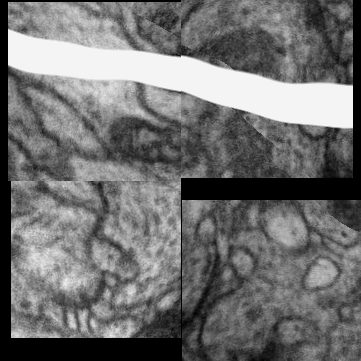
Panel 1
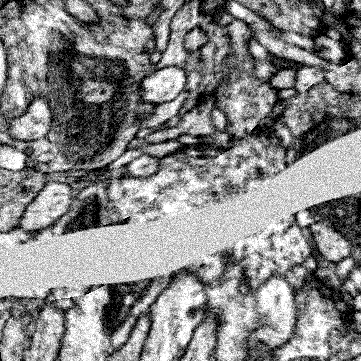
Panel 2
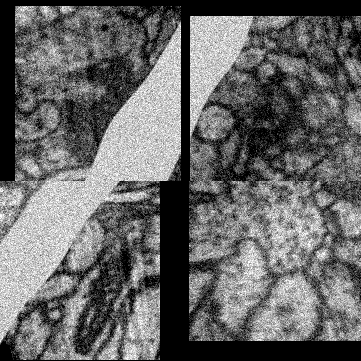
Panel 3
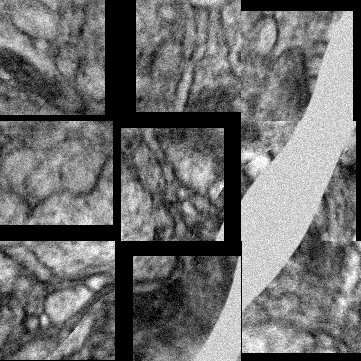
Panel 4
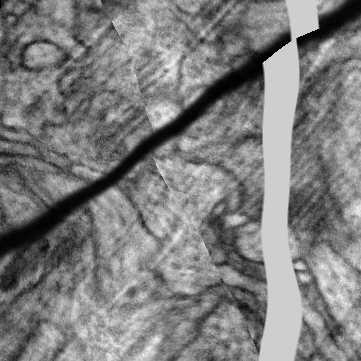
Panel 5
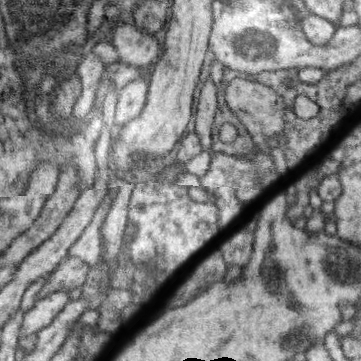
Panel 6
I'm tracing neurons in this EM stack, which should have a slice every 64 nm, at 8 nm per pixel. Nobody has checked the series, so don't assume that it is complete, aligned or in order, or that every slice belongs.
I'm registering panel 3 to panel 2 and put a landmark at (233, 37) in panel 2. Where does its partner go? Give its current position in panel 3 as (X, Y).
(279, 86)

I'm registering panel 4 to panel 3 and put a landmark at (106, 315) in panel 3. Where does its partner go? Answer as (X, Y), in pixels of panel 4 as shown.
(28, 85)

